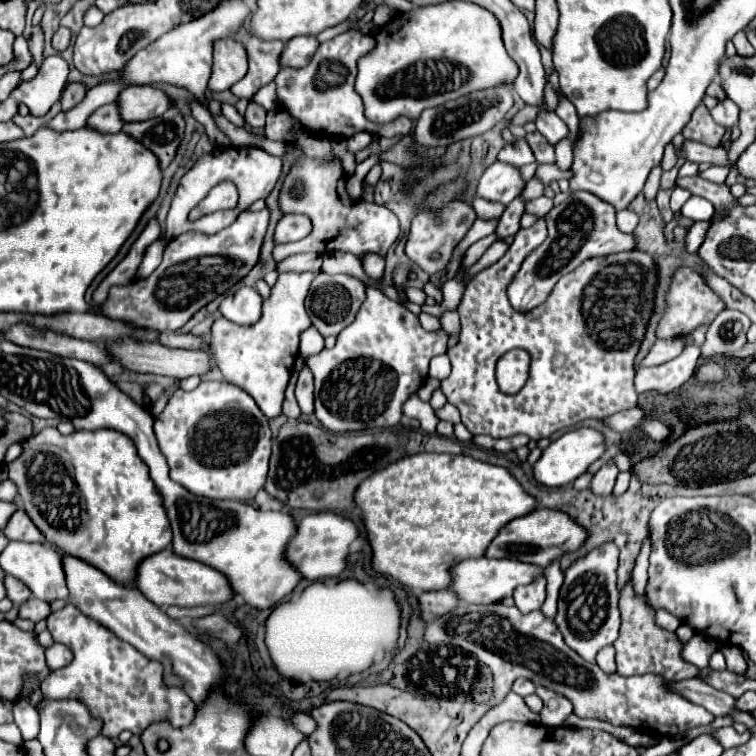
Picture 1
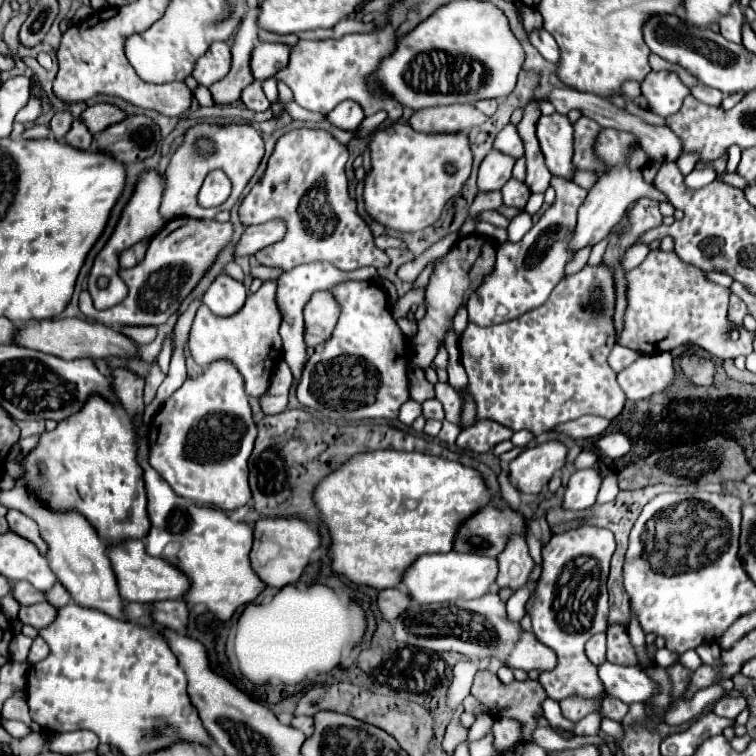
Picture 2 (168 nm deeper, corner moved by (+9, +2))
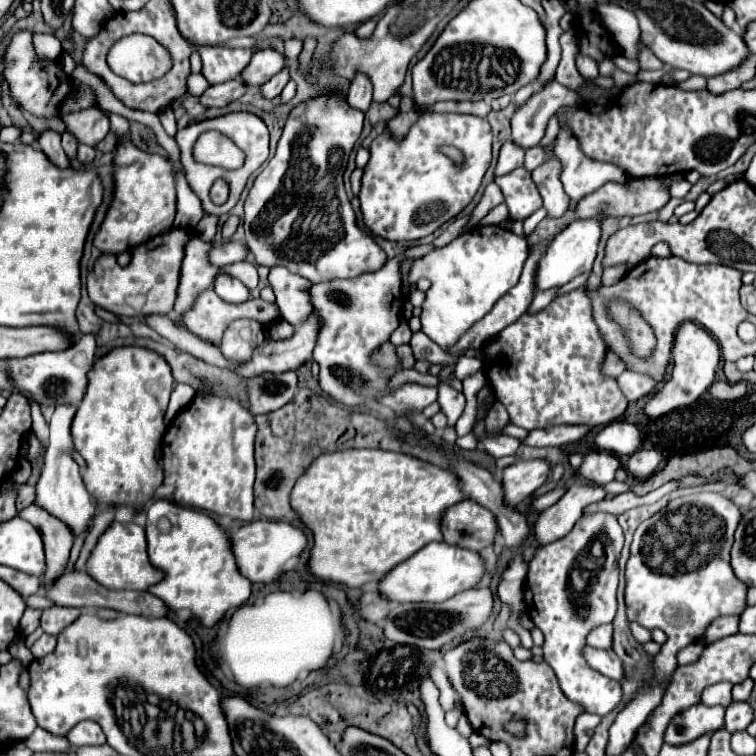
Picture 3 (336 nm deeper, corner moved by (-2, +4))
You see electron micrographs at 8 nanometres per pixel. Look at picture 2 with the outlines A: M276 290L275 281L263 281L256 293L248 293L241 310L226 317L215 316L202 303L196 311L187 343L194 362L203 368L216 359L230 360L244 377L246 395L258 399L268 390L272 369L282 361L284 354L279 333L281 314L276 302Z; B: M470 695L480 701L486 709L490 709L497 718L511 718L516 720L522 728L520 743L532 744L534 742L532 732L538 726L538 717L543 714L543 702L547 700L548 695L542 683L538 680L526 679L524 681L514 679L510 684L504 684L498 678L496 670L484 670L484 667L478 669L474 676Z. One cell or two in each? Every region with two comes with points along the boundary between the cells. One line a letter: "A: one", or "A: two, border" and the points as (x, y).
A: one
B: one

